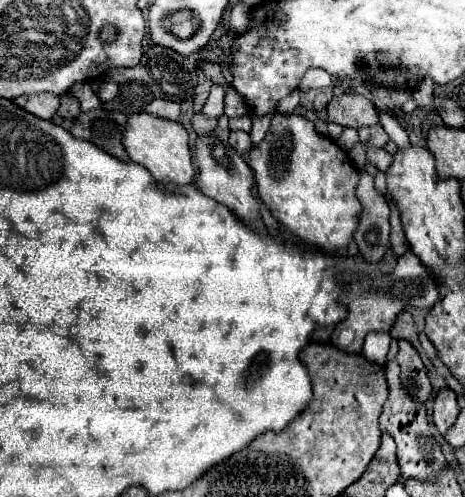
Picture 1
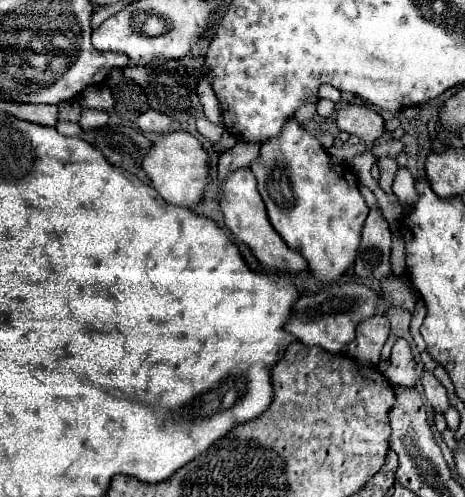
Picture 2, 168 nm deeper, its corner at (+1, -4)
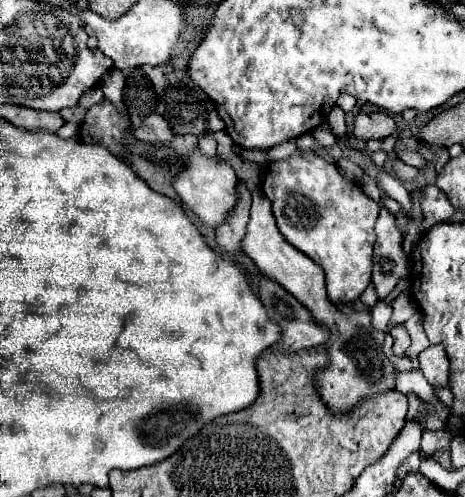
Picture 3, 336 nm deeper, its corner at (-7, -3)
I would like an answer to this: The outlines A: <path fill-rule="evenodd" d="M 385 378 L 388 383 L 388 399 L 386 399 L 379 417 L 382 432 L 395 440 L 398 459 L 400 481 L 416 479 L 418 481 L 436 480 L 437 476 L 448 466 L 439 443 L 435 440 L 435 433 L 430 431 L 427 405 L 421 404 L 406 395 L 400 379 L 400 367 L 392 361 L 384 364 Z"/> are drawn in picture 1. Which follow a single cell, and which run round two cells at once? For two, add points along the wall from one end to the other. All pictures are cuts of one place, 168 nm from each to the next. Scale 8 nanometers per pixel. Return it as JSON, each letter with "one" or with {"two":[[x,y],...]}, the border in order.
{"A":"one"}

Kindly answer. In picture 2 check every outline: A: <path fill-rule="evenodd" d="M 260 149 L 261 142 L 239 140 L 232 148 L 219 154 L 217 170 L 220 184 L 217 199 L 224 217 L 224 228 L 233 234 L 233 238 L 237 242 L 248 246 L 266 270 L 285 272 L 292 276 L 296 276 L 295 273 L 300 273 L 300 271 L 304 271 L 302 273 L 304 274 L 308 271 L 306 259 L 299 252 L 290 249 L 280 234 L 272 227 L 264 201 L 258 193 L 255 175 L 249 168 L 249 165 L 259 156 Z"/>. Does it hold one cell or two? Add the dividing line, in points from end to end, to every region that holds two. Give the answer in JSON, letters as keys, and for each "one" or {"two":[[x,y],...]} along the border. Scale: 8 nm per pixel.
{"A":{"two":[[248,168],[240,167],[231,170],[220,181]]}}

